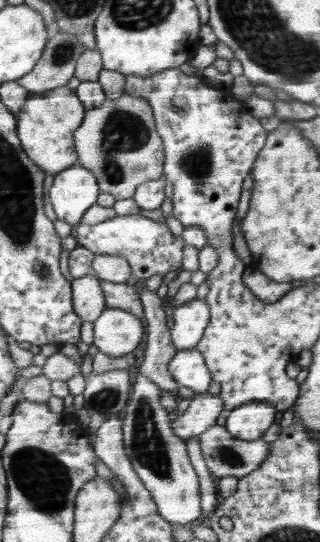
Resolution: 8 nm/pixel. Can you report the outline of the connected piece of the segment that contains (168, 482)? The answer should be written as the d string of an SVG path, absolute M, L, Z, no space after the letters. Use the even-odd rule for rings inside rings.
M137 374L125 408L122 429L125 450L134 470L145 483L162 514L172 524L195 524L203 518L201 478L190 461L186 441L174 433L173 416L160 405L161 387L149 377Z

